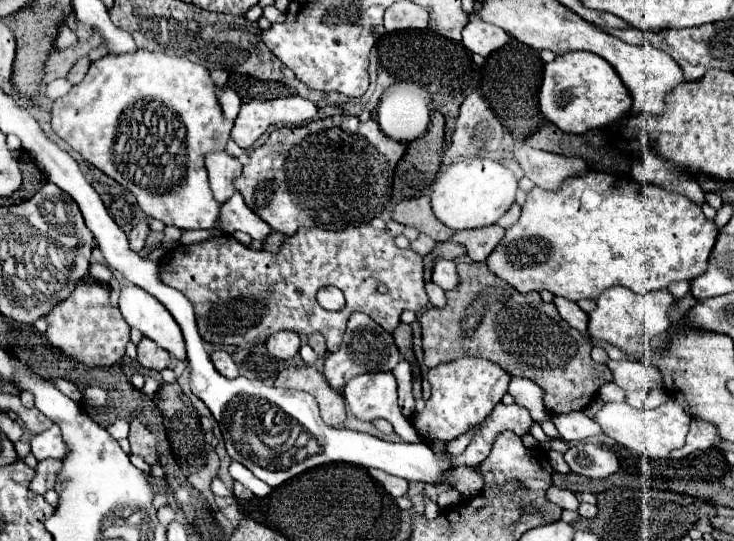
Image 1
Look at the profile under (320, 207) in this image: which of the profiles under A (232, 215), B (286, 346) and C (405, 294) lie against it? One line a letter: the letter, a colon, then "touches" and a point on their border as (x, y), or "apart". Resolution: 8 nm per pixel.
A: touches (252, 210)
B: apart
C: touches (325, 229)

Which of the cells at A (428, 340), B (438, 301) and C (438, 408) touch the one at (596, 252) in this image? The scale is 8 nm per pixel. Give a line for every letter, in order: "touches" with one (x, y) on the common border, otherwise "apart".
A: touches (508, 282)
B: apart
C: apart

